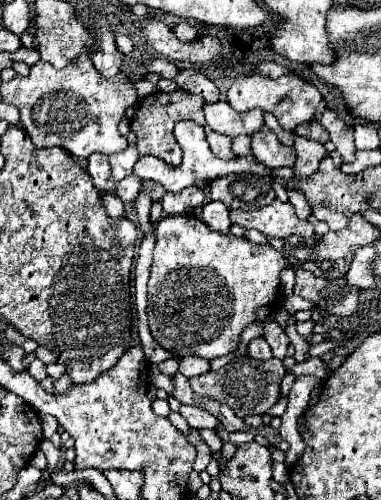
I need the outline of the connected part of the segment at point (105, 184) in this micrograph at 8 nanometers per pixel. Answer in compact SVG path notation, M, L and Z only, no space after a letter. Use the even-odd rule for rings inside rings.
M100 152L92 154L88 158L88 174L94 180L94 186L98 190L110 190L110 166L108 166L108 158Z

